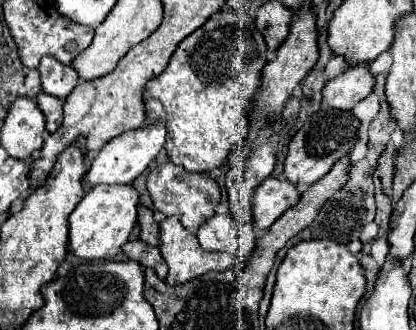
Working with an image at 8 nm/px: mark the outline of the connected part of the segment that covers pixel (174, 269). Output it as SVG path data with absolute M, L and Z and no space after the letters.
M167 217L167 219L161 223L161 229L159 229L159 249L161 249L161 255L163 255L165 263L169 265L169 273L167 273L165 283L167 283L167 285L171 285L171 287L181 285L181 283L185 283L185 281L191 281L191 279L199 277L199 275L209 273L209 271L227 271L236 264L240 265L240 268L243 269L243 267L245 267L245 263L249 261L248 259L245 262L239 262L235 255L229 253L207 253L205 249L201 249L201 245L199 245L199 241L197 241L195 233L191 233L189 229L183 229L183 225L179 225L179 219L177 219L177 217Z

